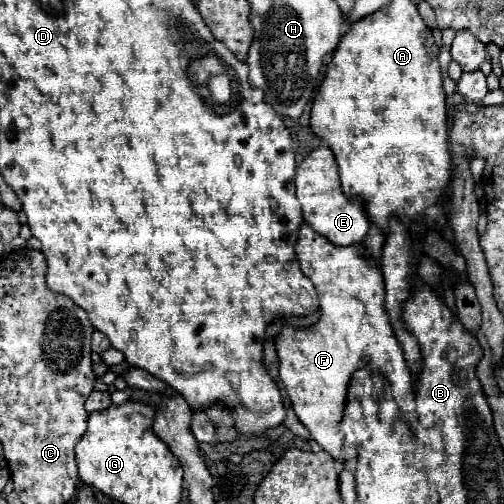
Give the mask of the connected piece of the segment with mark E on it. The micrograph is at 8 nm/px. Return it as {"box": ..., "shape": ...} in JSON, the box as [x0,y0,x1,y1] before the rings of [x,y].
{"box":[295,147,369,247],"shape":[[[319,147],[301,161],[301,165],[297,167],[295,185],[297,185],[297,199],[301,203],[303,217],[313,227],[315,233],[323,235],[325,239],[329,239],[333,245],[339,247],[359,243],[365,237],[365,233],[369,231],[369,219],[365,215],[363,203],[359,199],[349,199],[343,195],[337,163],[329,147]]]}

